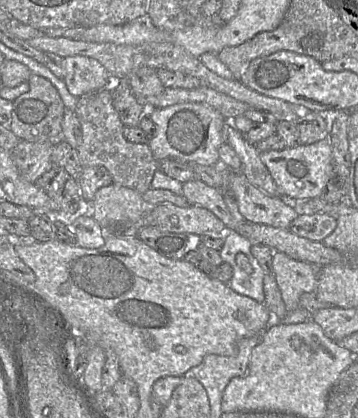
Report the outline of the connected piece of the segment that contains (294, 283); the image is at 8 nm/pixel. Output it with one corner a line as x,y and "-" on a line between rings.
275,251
272,257
273,273
286,309
288,312
295,311
303,294
316,291
318,267
280,251

